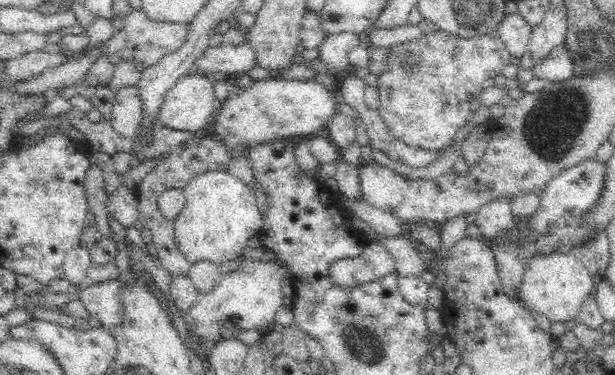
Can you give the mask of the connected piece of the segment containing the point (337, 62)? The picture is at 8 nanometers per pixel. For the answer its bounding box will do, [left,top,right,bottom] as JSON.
[317,32,359,75]

